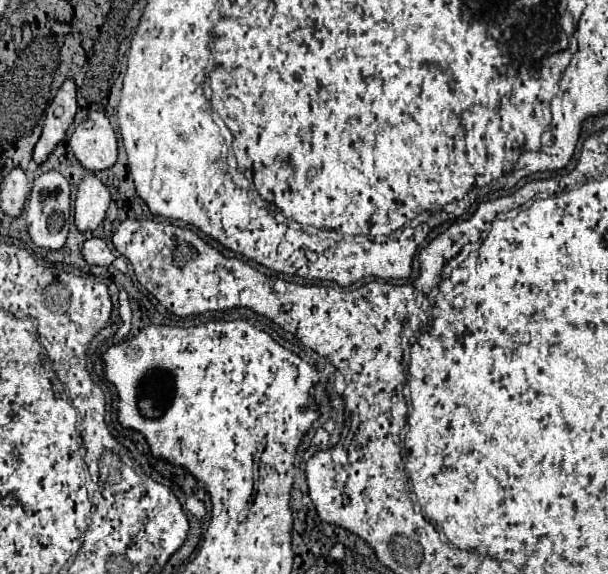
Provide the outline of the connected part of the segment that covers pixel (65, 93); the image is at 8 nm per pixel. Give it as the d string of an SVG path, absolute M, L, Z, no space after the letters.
M67 79L61 89L57 91L53 103L47 109L47 117L45 117L45 127L43 133L35 145L33 151L33 161L43 163L49 153L53 151L53 147L65 137L67 129L73 123L73 117L77 113L77 99L75 99L75 83L73 79Z

